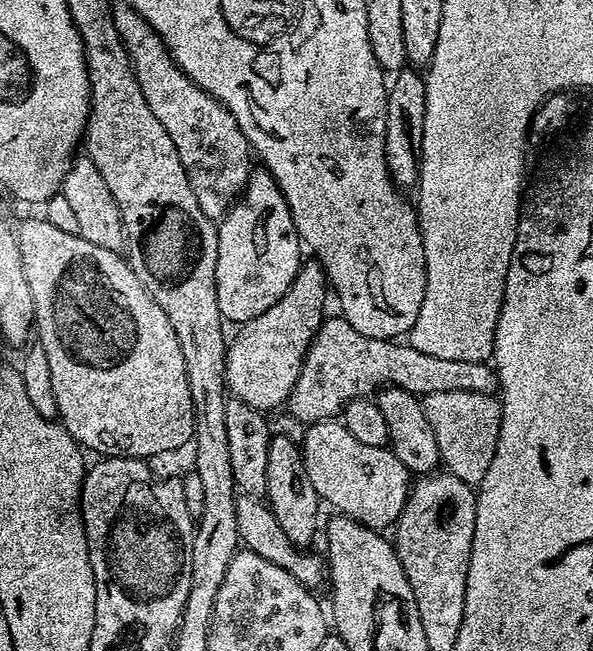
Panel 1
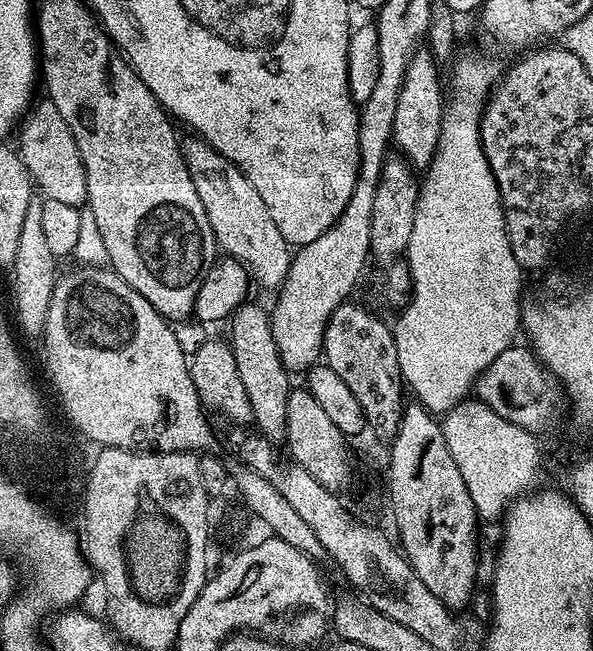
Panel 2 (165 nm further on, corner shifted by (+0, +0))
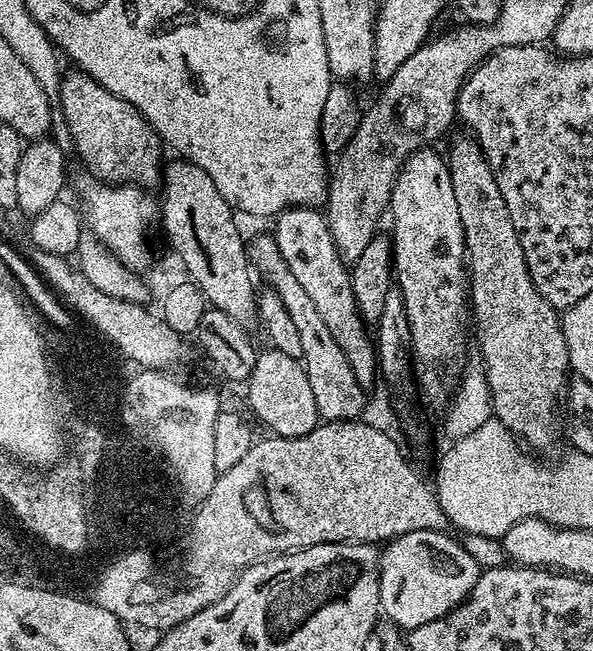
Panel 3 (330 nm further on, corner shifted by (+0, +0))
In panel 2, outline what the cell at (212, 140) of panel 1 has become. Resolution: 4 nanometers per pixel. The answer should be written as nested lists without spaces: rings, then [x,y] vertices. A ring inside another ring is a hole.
[[[199,138],[185,139],[182,144],[184,161],[190,170],[194,190],[198,190],[198,199],[206,210],[210,230],[216,239],[216,247],[225,257],[240,261],[248,270],[248,275],[264,288],[279,289],[283,284],[293,253],[290,245],[282,238],[266,202],[250,186],[246,174],[234,162],[230,162]]]

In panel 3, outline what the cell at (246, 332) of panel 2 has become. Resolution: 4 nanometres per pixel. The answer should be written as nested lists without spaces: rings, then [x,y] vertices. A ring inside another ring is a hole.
[[[172,158],[172,161],[165,163],[162,168],[162,189],[164,193],[160,196],[160,220],[164,223],[164,232],[168,235],[167,247],[171,251],[182,254],[183,261],[186,262],[187,269],[189,270],[189,278],[191,283],[195,284],[203,294],[205,301],[211,307],[222,310],[222,314],[228,314],[230,318],[239,322],[247,322],[246,320],[252,320],[256,314],[256,298],[257,291],[252,290],[252,276],[253,273],[250,271],[250,261],[246,253],[246,240],[245,237],[240,237],[240,228],[236,225],[236,219],[238,219],[237,213],[231,206],[226,202],[226,198],[222,198],[222,194],[218,194],[218,186],[214,186],[214,182],[210,182],[210,174],[206,174],[206,170],[202,170],[196,164],[192,164],[189,160],[183,158]]]

